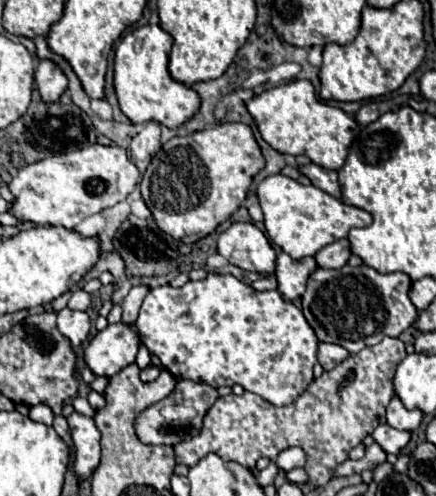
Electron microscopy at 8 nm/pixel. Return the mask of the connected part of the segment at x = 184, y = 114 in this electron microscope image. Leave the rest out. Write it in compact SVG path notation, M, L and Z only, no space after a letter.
M158 25L138 27L122 37L114 55L114 89L122 113L132 123L156 121L166 127L180 127L200 107L198 95L192 87L174 81L168 73L168 55L172 47L172 35Z

